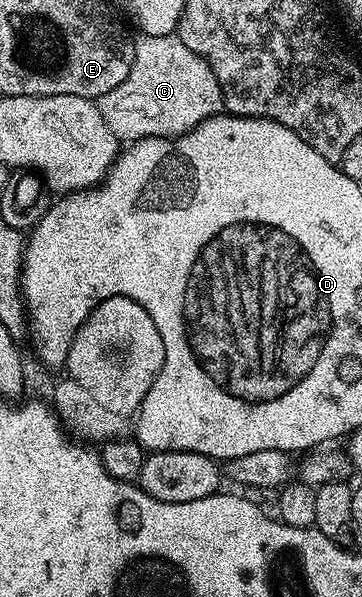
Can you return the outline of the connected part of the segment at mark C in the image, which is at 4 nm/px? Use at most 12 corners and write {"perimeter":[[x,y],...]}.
{"perimeter":[[140,35],[95,102],[117,141],[180,137],[224,109],[178,35]]}

